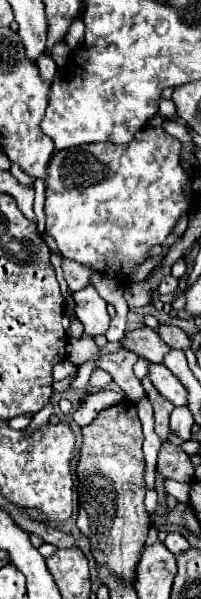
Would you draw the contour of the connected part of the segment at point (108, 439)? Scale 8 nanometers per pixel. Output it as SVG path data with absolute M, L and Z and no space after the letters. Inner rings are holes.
M111 406L99 412L99 416L89 424L83 426L83 446L81 458L77 464L77 478L79 478L79 530L91 540L91 552L97 562L107 564L117 576L133 582L135 578L135 564L139 562L139 552L145 546L147 530L149 530L149 514L143 506L145 500L145 458L143 458L143 432L141 422L137 418L135 406L119 408Z

